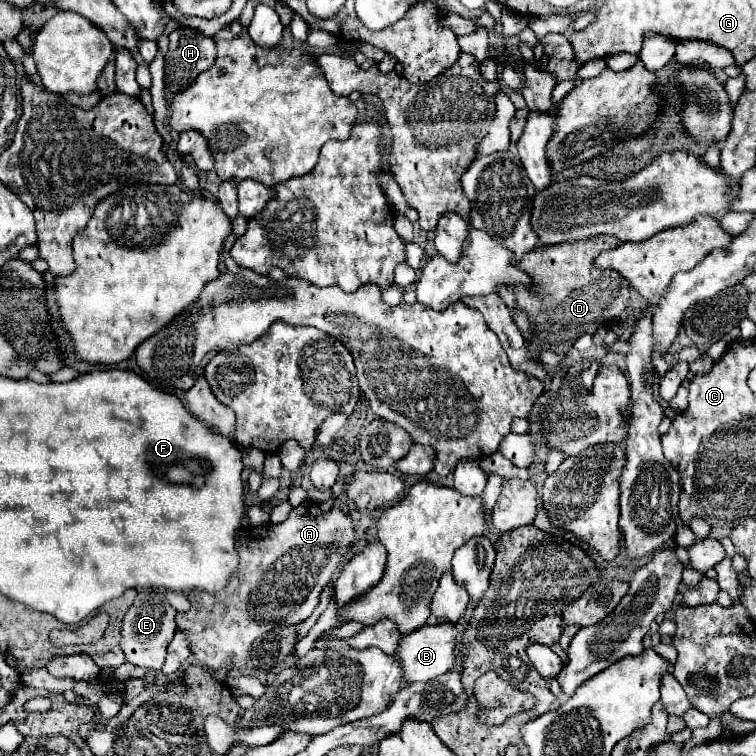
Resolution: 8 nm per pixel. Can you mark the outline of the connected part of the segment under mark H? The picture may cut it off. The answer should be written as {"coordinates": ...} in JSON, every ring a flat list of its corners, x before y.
{"coordinates":[[182,28,170,34,166,54,166,88,180,92,196,80,198,74,210,70,216,62,216,44,194,28]]}

